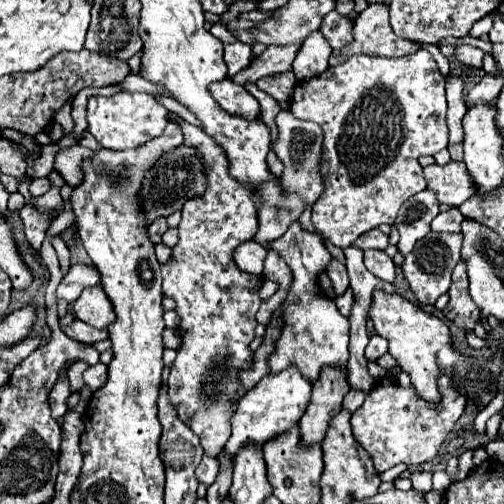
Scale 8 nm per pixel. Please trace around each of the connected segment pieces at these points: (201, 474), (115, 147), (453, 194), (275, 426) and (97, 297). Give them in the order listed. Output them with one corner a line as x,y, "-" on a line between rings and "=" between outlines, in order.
204,455
202,461
200,461
200,465
198,465
198,469
196,469
196,475
198,475
198,481
204,483
206,487
212,485
214,479
216,479
216,475
218,475
218,459
=
116,93
112,97
90,97
88,99
88,131
94,139
112,151
136,149
146,141
160,137
168,121
168,109
148,93
=
450,161
448,165
428,165
424,167
428,189
438,193
438,201
450,207
460,207
466,199
478,193
466,165
=
296,365
286,367
280,373
268,373
264,375
240,401
238,401
238,409
232,415
230,423
232,423
232,435
226,443
226,451
232,457
240,445
254,441
258,445
264,445
270,437
276,437
280,433
286,433
292,425
296,425
302,417
302,413
306,411
306,403
310,401
310,391
312,385
306,377
302,377
302,373
298,371
=
100,285
82,291
82,295
74,303
74,313
80,321
96,329
106,329
116,319
112,303

